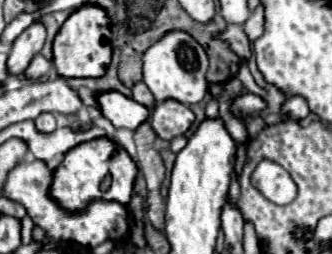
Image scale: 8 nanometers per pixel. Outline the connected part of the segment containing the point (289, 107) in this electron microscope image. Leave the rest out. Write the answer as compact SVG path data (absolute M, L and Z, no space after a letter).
M294 96L287 99L281 107L282 115L288 116L290 120L298 121L310 113L308 105L302 96Z

